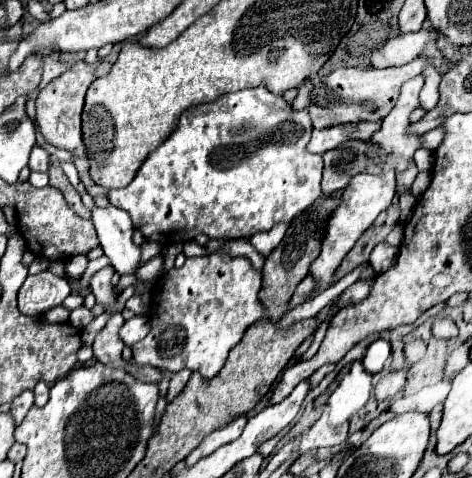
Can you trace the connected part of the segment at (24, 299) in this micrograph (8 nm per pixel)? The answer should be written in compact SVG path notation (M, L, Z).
M49 271L29 275L21 286L17 303L19 311L27 316L39 316L61 305L71 293L68 281Z

